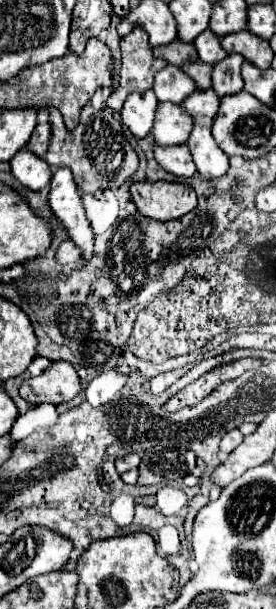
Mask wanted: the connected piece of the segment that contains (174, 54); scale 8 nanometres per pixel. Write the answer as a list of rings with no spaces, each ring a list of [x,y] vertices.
[[[175,38],[173,42],[165,44],[165,46],[157,46],[153,48],[153,54],[157,58],[165,58],[169,64],[173,66],[181,66],[185,60],[195,62],[197,60],[197,50],[193,44],[189,42],[181,42],[179,38]]]

